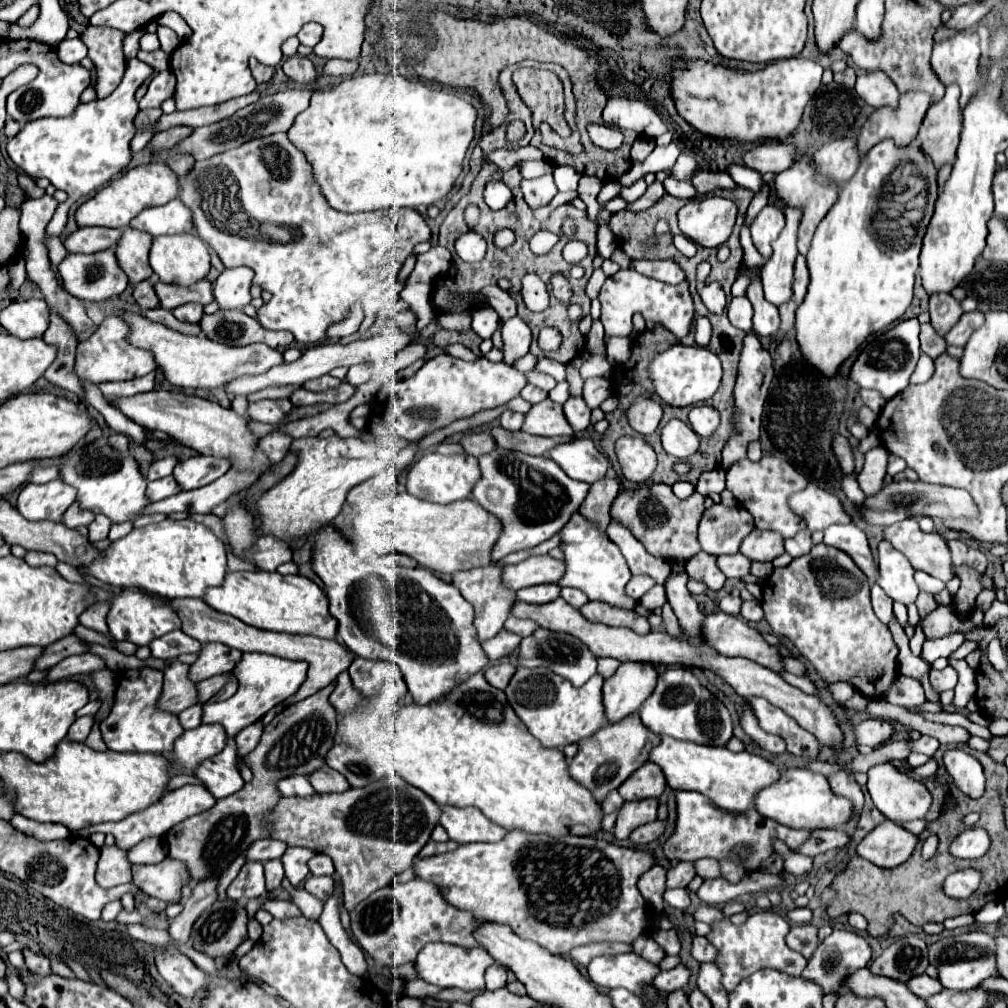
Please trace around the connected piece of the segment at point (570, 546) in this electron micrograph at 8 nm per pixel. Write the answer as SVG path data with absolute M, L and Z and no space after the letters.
M575 513L561 533L563 533L561 549L567 561L567 573L559 581L559 587L581 589L589 597L589 601L603 601L613 607L635 609L639 605L639 599L633 599L625 593L625 585L631 579L625 557L621 555L615 543L611 543L603 533L599 533L595 523L587 521L581 513Z

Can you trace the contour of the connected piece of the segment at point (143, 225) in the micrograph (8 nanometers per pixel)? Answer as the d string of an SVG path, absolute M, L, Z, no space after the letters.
M177 197L165 207L151 207L149 211L141 211L129 227L151 233L153 237L157 235L179 235L179 233L189 233L197 235L195 225L193 225L193 213L189 207L183 205L183 201Z

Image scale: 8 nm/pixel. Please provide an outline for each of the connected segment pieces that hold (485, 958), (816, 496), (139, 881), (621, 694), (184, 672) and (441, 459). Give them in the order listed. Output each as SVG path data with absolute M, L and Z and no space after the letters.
M429 943L421 949L415 963L417 963L419 977L427 983L433 983L433 985L439 985L439 987L459 987L459 989L465 989L465 991L475 991L475 989L485 989L483 973L495 961L483 947L463 949L459 945Z
M809 485L803 491L793 493L789 497L789 505L805 519L809 531L823 531L835 523L851 523L851 517L845 513L841 501L817 485Z
M165 857L157 865L135 865L133 883L147 893L167 903L181 903L181 889L193 883L185 863Z
M621 663L603 685L603 703L609 723L615 723L629 713L637 713L641 703L653 693L657 677L659 673L653 663Z
M171 661L171 665L165 669L165 685L159 707L163 711L181 713L191 705L197 705L197 687L189 679L189 665Z
M427 453L409 467L407 491L413 497L419 497L423 501L447 505L447 503L453 503L453 501L469 499L477 479L481 479L481 471L479 471L479 463L477 463L475 457L471 457L471 455L447 457L447 455L441 455L441 453Z

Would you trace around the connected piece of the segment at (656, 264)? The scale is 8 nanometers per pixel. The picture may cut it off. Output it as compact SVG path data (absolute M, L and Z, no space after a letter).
M633 259L631 269L635 269L637 273L643 273L647 277L677 285L685 279L685 273L681 271L681 267L671 261L671 259Z

